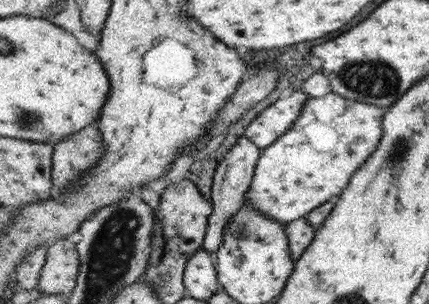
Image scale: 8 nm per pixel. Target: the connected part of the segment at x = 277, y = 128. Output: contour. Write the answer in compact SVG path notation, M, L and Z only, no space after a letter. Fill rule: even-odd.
M300 90L282 95L250 122L243 136L260 150L270 147L296 124L307 100L306 94Z

